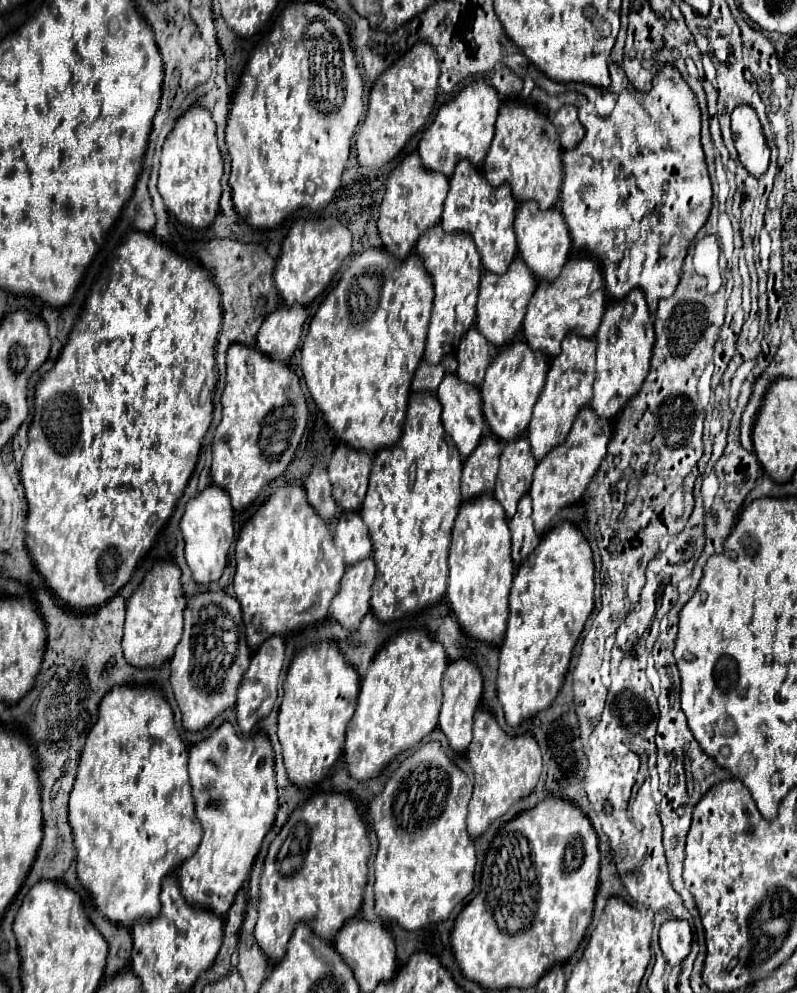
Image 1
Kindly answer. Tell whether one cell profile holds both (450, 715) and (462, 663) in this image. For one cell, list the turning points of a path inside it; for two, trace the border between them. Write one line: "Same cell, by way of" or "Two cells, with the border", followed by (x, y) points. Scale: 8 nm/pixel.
Same cell, by way of (449, 706), (462, 679)

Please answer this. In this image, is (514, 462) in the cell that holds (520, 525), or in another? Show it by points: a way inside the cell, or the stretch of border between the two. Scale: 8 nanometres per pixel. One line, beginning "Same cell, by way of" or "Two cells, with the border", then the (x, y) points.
Two cells, with the border (508, 519), (511, 519), (516, 514), (519, 500), (525, 494), (529, 493)

